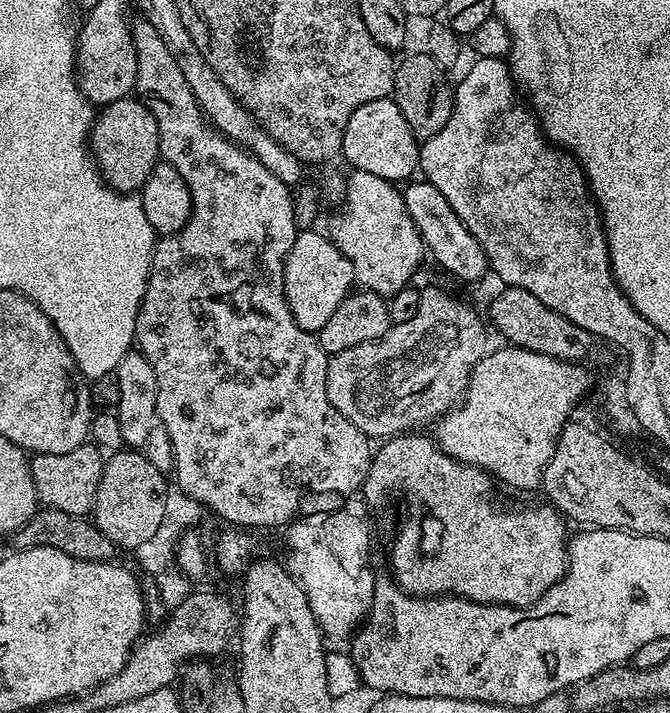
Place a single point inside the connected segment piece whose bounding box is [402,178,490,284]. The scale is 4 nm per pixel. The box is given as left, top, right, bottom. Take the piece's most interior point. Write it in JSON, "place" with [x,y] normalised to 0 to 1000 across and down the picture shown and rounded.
{"place":[664,332]}

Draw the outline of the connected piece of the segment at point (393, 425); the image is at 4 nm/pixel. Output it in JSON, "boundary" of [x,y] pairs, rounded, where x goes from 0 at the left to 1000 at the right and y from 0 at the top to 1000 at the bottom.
{"boundary":[[[634,403],[627,412],[624,440],[618,440],[612,452],[587,454],[567,477],[540,480],[540,485],[522,485],[522,491],[491,498],[487,553],[493,569],[552,614],[584,614],[613,607],[625,602],[621,600],[625,595],[643,596],[691,561],[707,513],[713,513],[716,504],[731,492],[730,461],[719,443],[718,449],[701,428],[679,421],[672,411],[657,404]]]}

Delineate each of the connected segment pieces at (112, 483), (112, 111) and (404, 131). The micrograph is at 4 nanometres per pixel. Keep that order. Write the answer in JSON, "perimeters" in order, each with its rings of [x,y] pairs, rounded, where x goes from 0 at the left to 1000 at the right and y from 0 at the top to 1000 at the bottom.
{"perimeters":[[[[184,631],[164,638],[155,647],[152,676],[146,676],[146,693],[134,724],[143,741],[173,763],[175,770],[201,771],[212,760],[224,760],[234,748],[246,719],[252,675],[245,675],[239,656],[219,645],[209,631]]],[[[206,137],[154,147],[137,171],[134,212],[151,247],[172,269],[207,271],[218,250],[224,250],[224,238],[230,238],[239,224],[236,171]]],[[[581,137],[564,143],[546,143],[546,149],[534,149],[534,154],[522,160],[522,171],[516,171],[516,188],[510,194],[510,219],[525,229],[524,234],[533,241],[564,244],[564,250],[576,250],[587,255],[609,255],[624,241],[627,202],[618,194],[612,177],[606,177],[600,154],[594,154],[590,140]]]]}

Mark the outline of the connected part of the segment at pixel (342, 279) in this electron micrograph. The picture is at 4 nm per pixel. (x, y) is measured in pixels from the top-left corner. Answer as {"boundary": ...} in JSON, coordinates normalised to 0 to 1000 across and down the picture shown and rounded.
{"boundary":[[[443,324],[439,345],[433,345],[424,363],[424,417],[445,457],[467,468],[475,468],[481,457],[487,457],[493,440],[504,435],[507,425],[528,404],[528,373],[522,373],[522,362],[504,351],[494,330],[484,327],[482,331],[472,324]]]}

